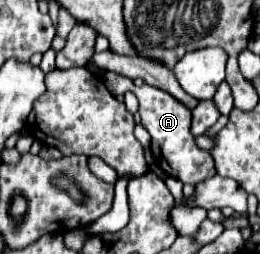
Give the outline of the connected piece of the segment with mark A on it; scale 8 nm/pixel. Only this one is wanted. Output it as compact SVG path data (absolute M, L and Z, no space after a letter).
M106 72L104 74L104 84L106 88L111 90L112 94L124 95L126 92L132 92L138 102L140 102L140 124L148 130L148 134L152 136L152 154L158 162L158 166L172 178L178 178L184 184L196 184L202 182L204 178L210 178L212 174L216 174L214 168L214 160L208 152L204 152L202 148L198 148L196 140L190 134L190 120L192 120L192 112L176 102L176 98L172 98L168 92L158 90L154 86L134 86L130 78L124 78L116 72Z

